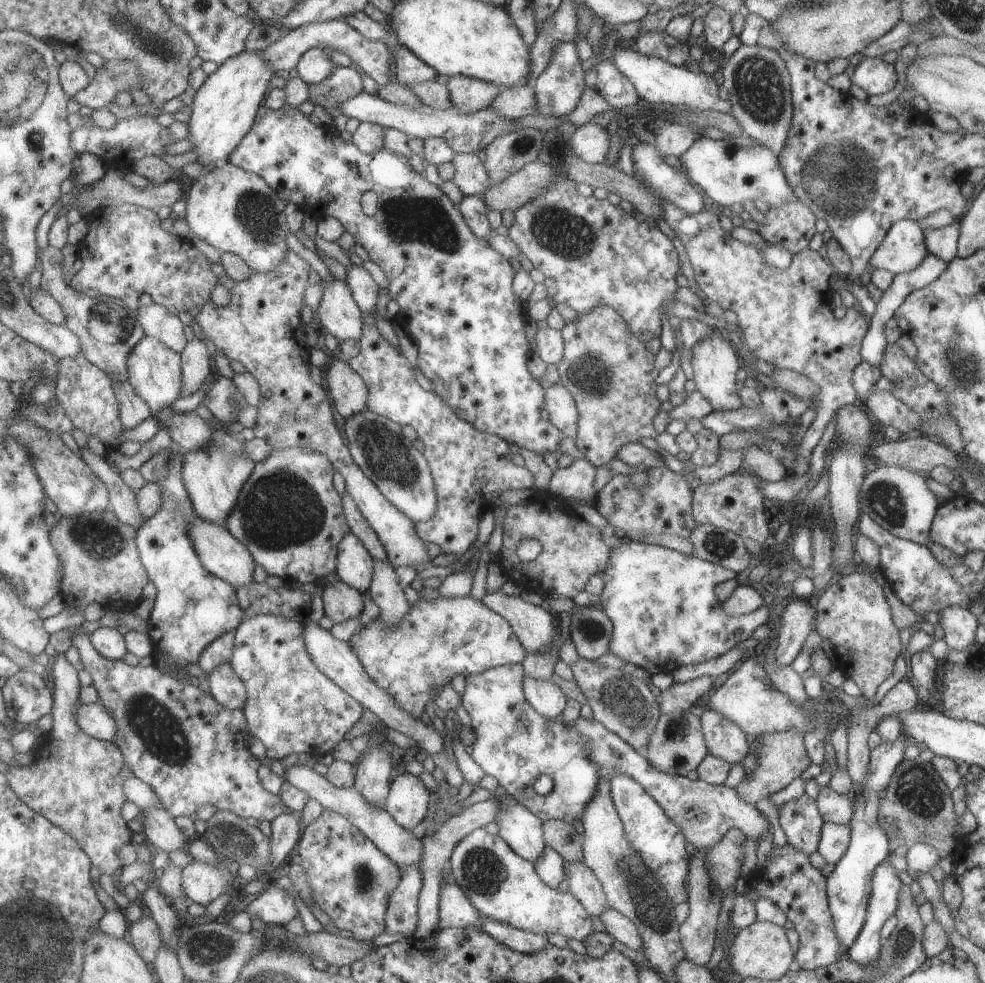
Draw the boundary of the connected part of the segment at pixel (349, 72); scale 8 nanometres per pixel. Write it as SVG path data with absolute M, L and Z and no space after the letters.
M337 67L327 80L310 85L310 100L315 105L319 104L327 114L337 117L343 114L343 101L340 99L359 96L366 81L364 73L359 74L355 67Z

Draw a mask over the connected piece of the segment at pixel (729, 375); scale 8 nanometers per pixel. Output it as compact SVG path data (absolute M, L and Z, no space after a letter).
M712 329L707 338L703 338L691 348L691 366L694 390L711 404L713 410L729 410L743 406L735 390L735 372L742 366L742 361L731 344L722 338L718 329Z

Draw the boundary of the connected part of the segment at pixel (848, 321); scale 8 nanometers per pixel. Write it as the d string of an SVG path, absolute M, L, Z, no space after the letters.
M633 166L633 178L637 182L641 182L649 190L649 194L653 194L659 200L659 206L663 210L661 218L667 222L669 228L674 232L674 236L681 241L688 255L693 277L698 286L698 293L703 297L705 303L717 302L723 310L731 310L735 313L738 327L743 332L743 342L755 358L768 362L774 367L797 372L797 374L809 378L819 388L819 392L813 396L811 401L811 406L815 410L815 418L813 418L811 426L803 433L796 452L793 452L792 467L786 470L786 474L790 478L791 476L808 475L809 456L815 444L821 439L825 426L835 416L835 411L838 408L851 404L858 397L853 384L851 384L851 377L853 369L862 361L861 341L869 328L865 316L848 305L846 305L847 310L842 318L833 316L833 310L830 306L832 292L827 280L834 273L834 268L831 263L827 264L817 251L805 247L801 252L792 255L787 268L783 268L783 270L771 268L763 262L763 258L755 246L739 242L731 236L730 232L722 230L719 225L719 217L713 212L701 210L697 214L689 214L689 212L675 206L673 202L663 200L657 192L653 192L643 182L643 174L637 174L635 166Z

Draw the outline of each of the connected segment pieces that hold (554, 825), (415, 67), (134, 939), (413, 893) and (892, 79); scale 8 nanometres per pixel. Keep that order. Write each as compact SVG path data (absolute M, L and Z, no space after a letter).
M561 819L544 821L544 833L547 846L557 850L564 860L583 860L583 836L573 824Z
M399 44L394 51L395 74L397 82L405 86L431 82L439 74L433 66L423 62L417 54L407 46Z
M149 912L139 922L132 923L129 930L129 939L139 954L153 967L157 960L157 954L161 950L163 942L161 928L156 918Z
M405 866L402 875L401 884L390 898L386 932L408 938L414 936L419 926L419 900L424 880L421 867Z
M863 57L850 76L851 84L859 86L868 96L885 94L897 82L894 64L884 62L881 57Z

